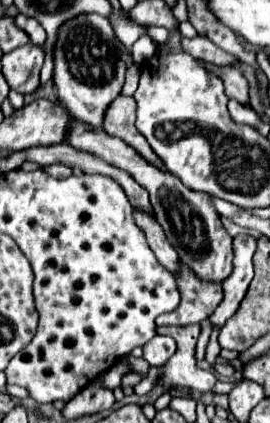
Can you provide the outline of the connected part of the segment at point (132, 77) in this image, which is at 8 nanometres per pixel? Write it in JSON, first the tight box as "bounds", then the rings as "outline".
{"bounds":[121,65,141,95],"outline":[[[131,65],[131,67],[127,69],[127,79],[125,79],[125,85],[123,85],[123,91],[121,91],[123,95],[133,95],[133,91],[137,89],[139,73],[141,73],[139,65]]]}

